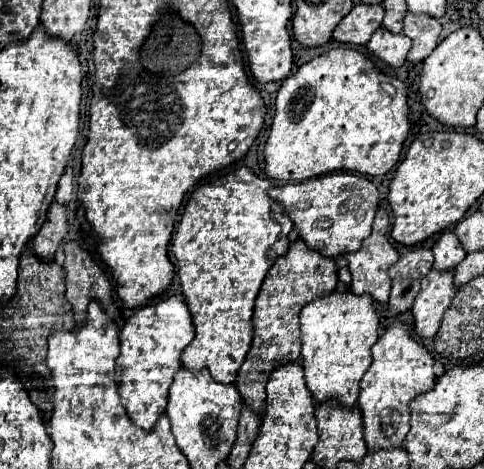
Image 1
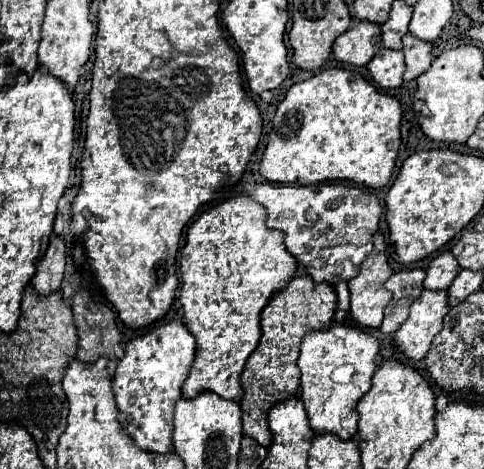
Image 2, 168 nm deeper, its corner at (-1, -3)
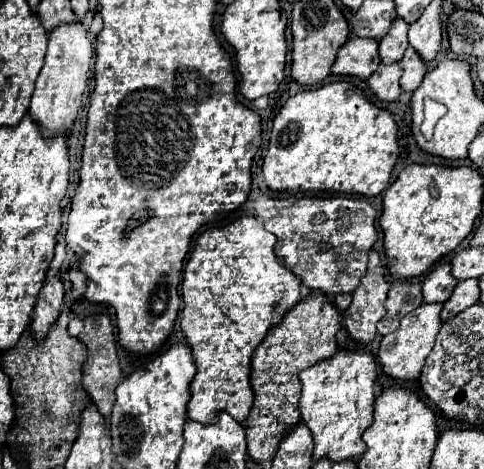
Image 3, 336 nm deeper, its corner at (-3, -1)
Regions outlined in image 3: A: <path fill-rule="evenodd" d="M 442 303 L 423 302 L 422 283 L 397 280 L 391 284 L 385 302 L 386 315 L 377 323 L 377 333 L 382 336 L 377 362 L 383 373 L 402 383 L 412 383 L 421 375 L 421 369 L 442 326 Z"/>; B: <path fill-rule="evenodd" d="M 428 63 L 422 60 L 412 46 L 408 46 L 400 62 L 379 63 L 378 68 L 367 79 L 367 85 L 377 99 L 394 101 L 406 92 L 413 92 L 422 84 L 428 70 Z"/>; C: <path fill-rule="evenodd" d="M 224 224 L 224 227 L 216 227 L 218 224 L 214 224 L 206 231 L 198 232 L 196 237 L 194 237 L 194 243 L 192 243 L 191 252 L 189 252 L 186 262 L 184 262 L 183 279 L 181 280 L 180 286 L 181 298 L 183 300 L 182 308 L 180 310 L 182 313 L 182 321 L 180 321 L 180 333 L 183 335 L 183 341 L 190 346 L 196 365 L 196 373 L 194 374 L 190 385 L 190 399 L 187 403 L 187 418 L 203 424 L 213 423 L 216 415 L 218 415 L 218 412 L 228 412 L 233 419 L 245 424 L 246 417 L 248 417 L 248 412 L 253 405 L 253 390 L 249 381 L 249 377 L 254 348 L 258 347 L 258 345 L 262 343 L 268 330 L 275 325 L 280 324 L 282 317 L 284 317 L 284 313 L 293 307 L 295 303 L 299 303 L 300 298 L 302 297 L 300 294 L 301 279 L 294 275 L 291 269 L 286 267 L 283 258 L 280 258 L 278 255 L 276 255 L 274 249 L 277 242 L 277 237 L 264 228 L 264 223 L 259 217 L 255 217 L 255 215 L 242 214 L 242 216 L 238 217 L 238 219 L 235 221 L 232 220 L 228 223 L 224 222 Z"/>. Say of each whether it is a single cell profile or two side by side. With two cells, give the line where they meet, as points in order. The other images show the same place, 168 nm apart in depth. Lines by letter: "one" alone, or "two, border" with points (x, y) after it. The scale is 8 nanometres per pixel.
A: two, border (422, 301), (399, 321), (399, 326), (395, 330), (382, 336)
B: two, border (399, 62), (402, 72), (399, 78), (399, 85), (403, 90)
C: one

